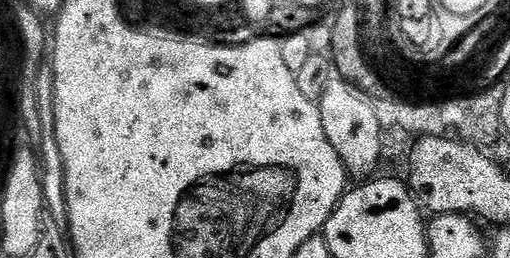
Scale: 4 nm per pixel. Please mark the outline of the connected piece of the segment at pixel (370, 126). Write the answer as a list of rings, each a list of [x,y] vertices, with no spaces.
[[[335,78],[324,91],[324,96],[320,98],[318,105],[321,126],[325,126],[325,134],[329,142],[333,142],[343,163],[354,175],[355,172],[359,176],[364,175],[363,177],[371,174],[366,172],[373,171],[383,156],[385,130],[373,110],[367,93],[342,78]]]

